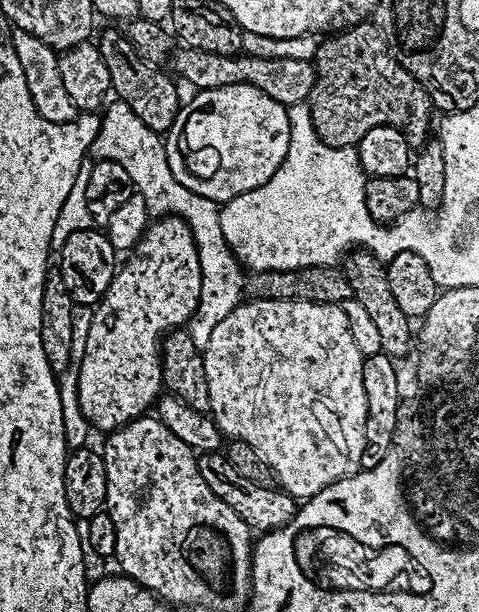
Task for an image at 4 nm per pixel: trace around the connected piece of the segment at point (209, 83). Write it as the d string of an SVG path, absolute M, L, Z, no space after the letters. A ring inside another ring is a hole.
M181 47L175 53L175 75L181 81L193 84L193 89L217 88L218 86L234 86L245 84L262 90L262 94L270 94L274 102L283 104L303 104L308 99L310 90L314 90L316 81L316 65L312 60L299 60L298 58L258 58L241 54L239 56L226 56L224 54L206 54L206 50L194 50Z

